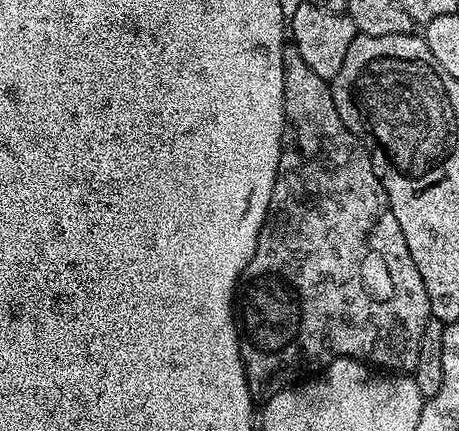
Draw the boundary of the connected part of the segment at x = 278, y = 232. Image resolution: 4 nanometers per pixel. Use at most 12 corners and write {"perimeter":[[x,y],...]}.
{"perimeter":[[329,80],[284,140],[238,284],[256,401],[392,363],[426,285]]}

